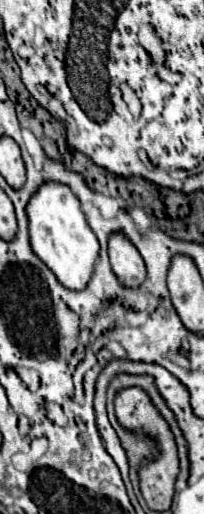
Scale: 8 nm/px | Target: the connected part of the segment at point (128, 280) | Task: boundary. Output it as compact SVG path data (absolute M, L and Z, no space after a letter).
M115 232L109 238L109 260L121 284L133 288L145 280L145 262L123 232Z

